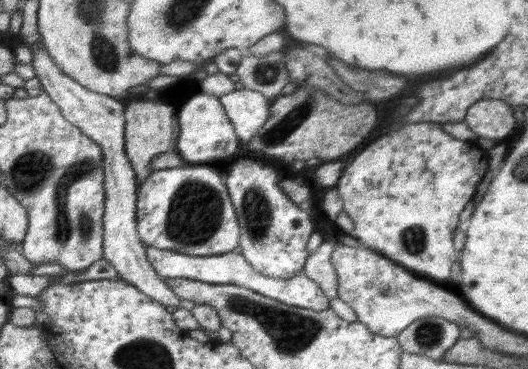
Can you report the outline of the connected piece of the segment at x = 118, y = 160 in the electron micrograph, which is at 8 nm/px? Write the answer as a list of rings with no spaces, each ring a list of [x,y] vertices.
[[[29,45],[32,52],[32,67],[35,76],[43,85],[43,90],[51,100],[59,106],[65,120],[77,126],[85,136],[101,148],[103,154],[103,185],[105,193],[104,216],[102,217],[103,258],[119,273],[123,281],[135,286],[145,295],[165,306],[181,306],[182,298],[169,289],[165,280],[161,279],[147,260],[146,246],[137,234],[136,198],[138,185],[134,168],[126,156],[125,150],[125,102],[109,95],[95,92],[77,83],[69,75],[63,73],[59,65],[53,61],[44,46]]]

